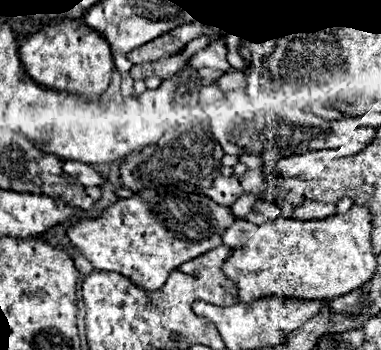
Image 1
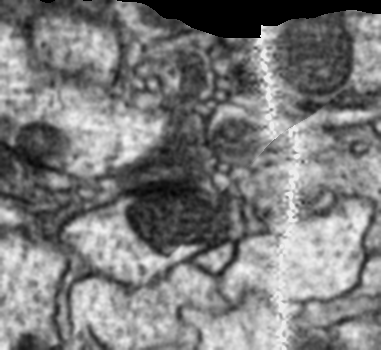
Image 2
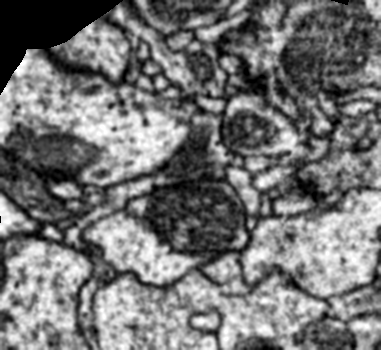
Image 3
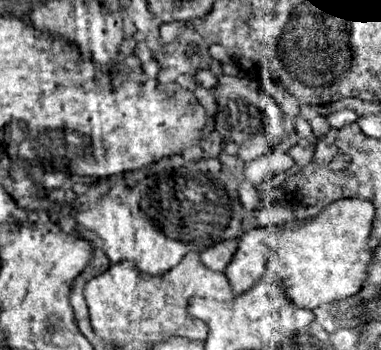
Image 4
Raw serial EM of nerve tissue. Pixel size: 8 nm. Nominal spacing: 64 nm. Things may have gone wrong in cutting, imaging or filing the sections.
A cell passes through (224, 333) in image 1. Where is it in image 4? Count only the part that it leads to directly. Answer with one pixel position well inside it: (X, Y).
(259, 319)

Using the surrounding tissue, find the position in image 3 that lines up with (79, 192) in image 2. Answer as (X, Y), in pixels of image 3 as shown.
(97, 199)

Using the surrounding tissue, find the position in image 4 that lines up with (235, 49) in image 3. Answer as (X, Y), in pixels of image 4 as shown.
(228, 38)

